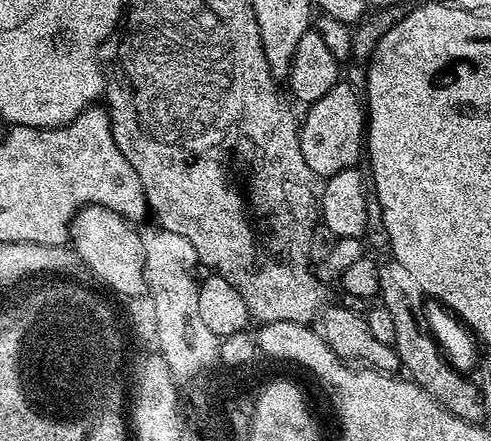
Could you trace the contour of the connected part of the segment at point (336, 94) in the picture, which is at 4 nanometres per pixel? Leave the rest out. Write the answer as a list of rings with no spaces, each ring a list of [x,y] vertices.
[[[338,81],[337,85],[327,92],[327,96],[319,96],[308,107],[309,110],[299,122],[301,131],[301,147],[303,160],[307,160],[307,168],[321,180],[344,170],[354,169],[357,161],[362,161],[363,147],[367,142],[367,110],[363,98],[345,83]]]

